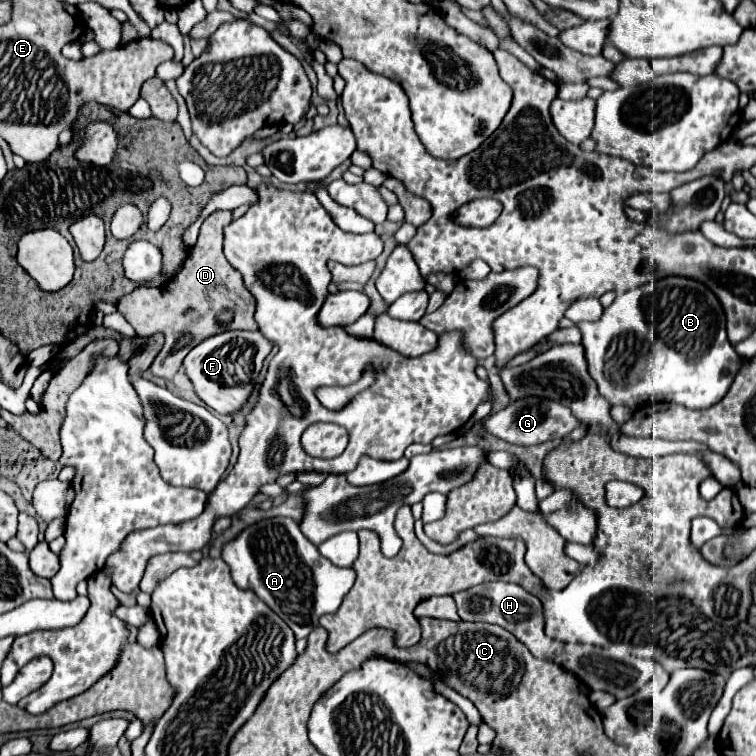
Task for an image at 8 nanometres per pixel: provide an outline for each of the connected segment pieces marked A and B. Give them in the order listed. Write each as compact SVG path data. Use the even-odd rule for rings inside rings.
M272 518L248 526L236 540L224 546L222 560L230 566L234 584L240 590L252 590L266 602L294 630L296 638L306 638L318 626L322 614L336 612L356 580L352 566L338 568L322 558L292 518Z
M664 276L654 286L642 284L628 290L604 310L600 320L580 322L582 344L586 348L588 368L600 394L610 404L636 408L644 402L676 402L686 408L702 410L716 404L732 384L732 374L740 366L740 356L726 338L726 314L718 296L700 280L688 276Z

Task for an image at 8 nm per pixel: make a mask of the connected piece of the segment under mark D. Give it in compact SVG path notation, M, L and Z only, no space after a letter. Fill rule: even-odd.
M212 212L202 222L198 242L192 246L180 274L160 288L136 288L118 302L118 312L132 324L137 336L150 337L154 335L154 330L164 334L164 350L156 356L156 376L160 378L172 380L180 370L184 356L214 334L226 330L258 330L254 320L256 300L246 290L240 272L230 266L222 252L224 226L228 222L230 212Z

